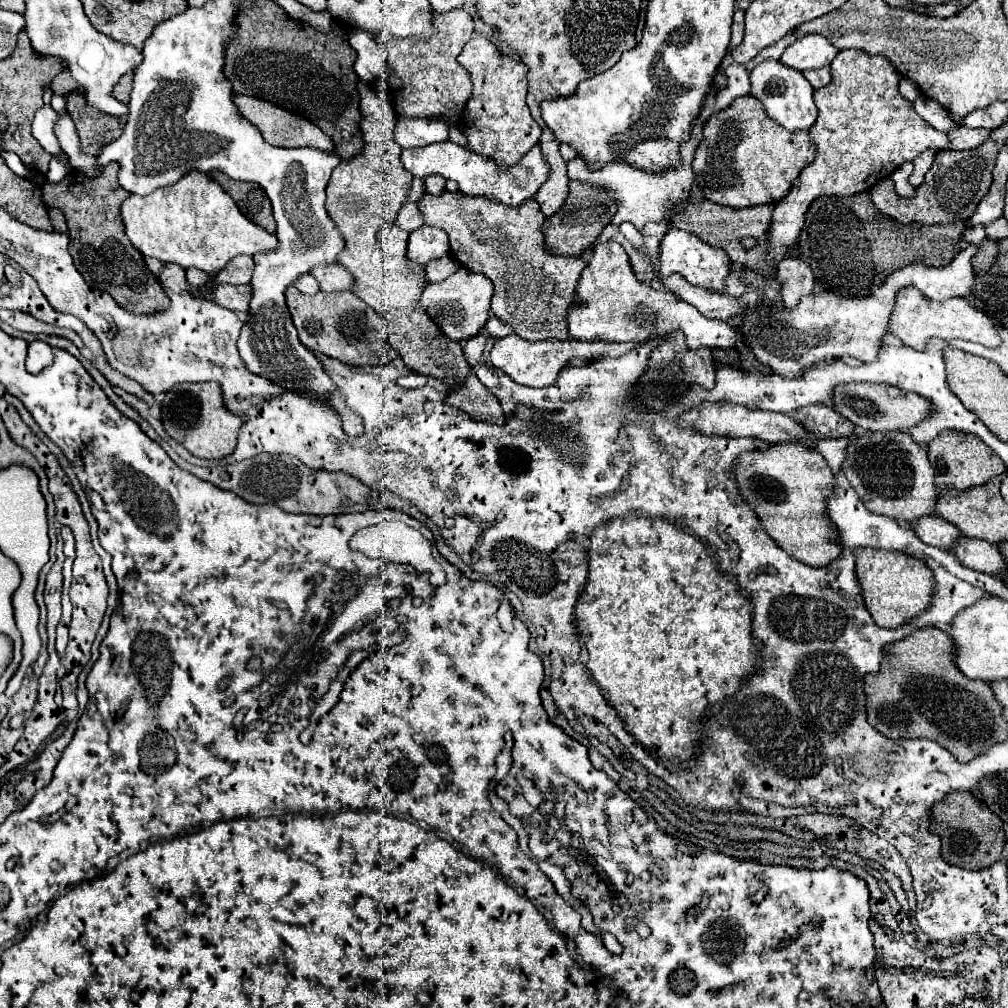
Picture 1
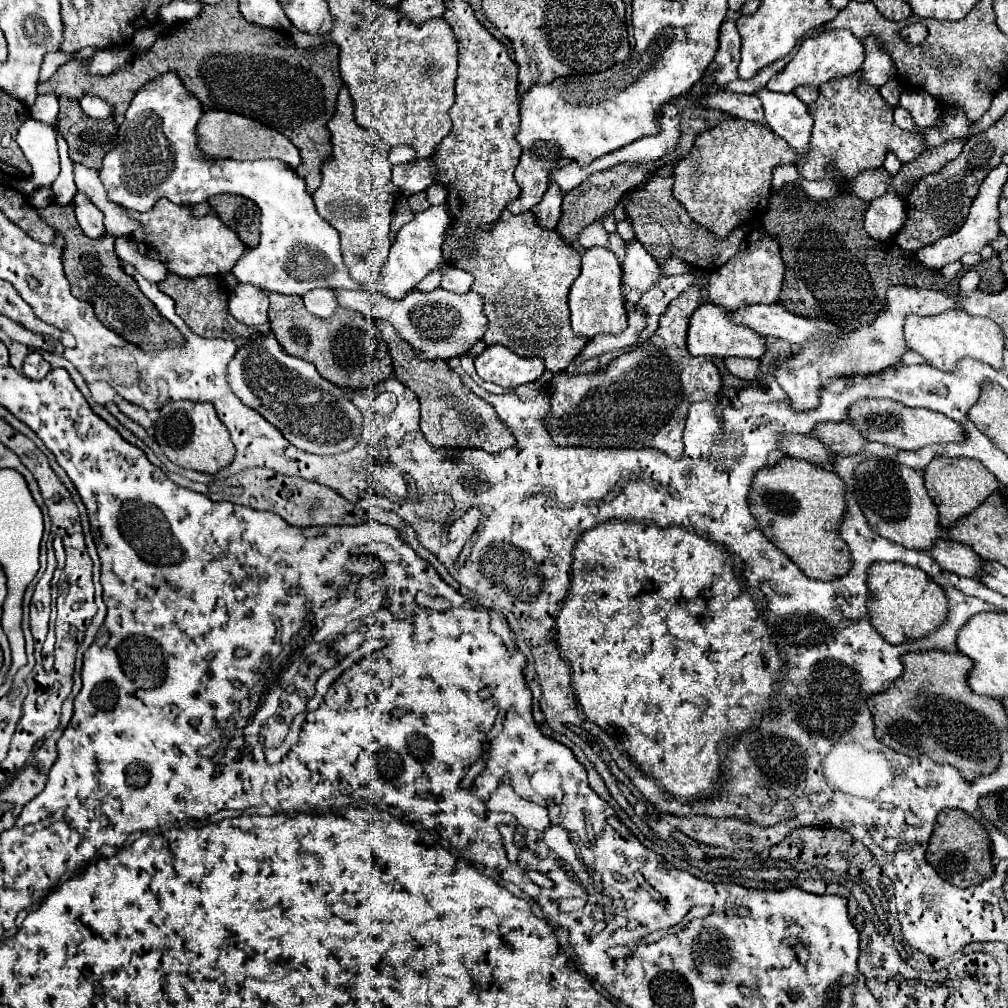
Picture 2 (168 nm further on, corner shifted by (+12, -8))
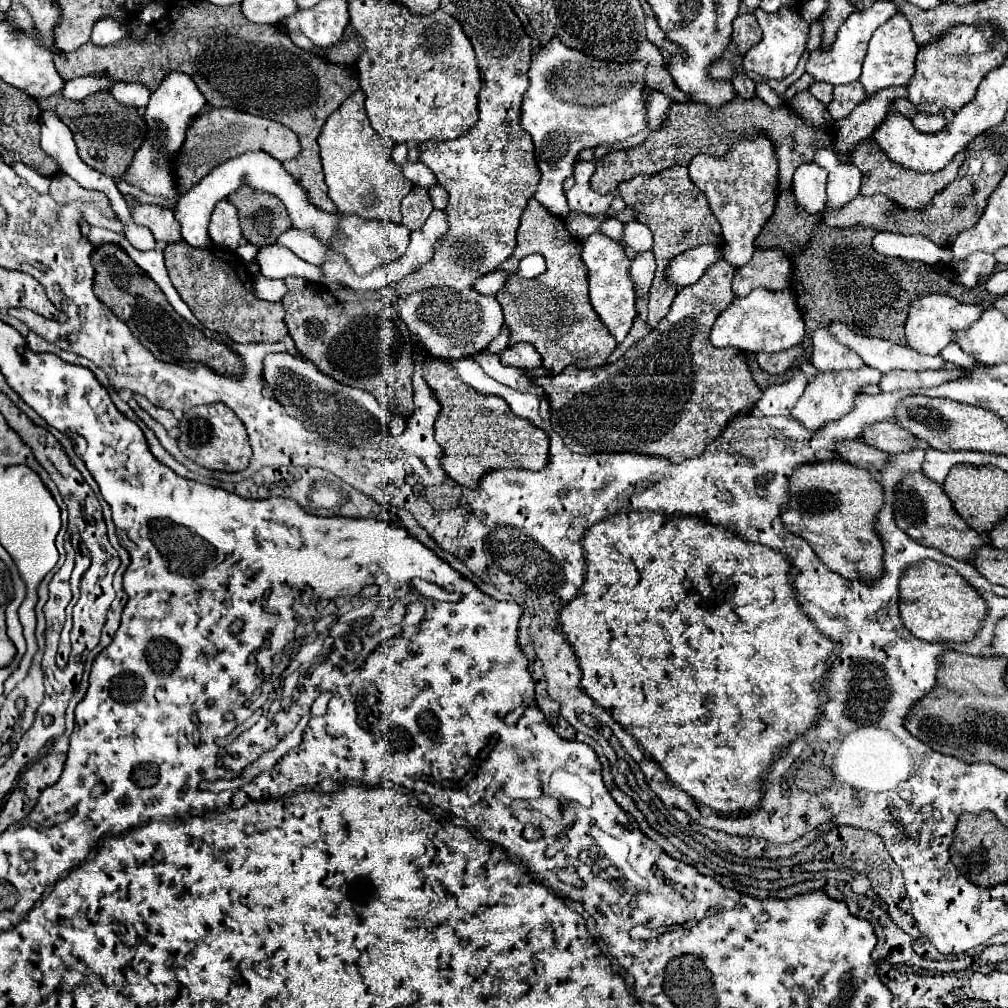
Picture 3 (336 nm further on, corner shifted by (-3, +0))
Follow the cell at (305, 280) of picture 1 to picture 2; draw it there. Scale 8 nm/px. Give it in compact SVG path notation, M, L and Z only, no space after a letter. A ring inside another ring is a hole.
M328 288L310 290L302 298L304 298L304 306L308 308L308 312L312 312L314 316L320 316L320 318L332 316L332 312L338 308L334 292Z

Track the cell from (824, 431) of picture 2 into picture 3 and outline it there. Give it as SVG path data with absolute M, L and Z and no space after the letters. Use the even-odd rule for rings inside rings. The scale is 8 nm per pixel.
M897 422L875 424L875 428L869 428L863 434L863 442L879 450L885 450L887 454L911 452L917 448L917 438L909 430L901 428Z

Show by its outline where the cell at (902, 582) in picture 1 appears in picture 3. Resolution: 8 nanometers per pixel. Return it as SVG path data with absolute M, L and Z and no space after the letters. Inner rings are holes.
M927 560L909 568L899 582L899 610L903 624L927 642L969 642L987 618L987 602L953 568Z

